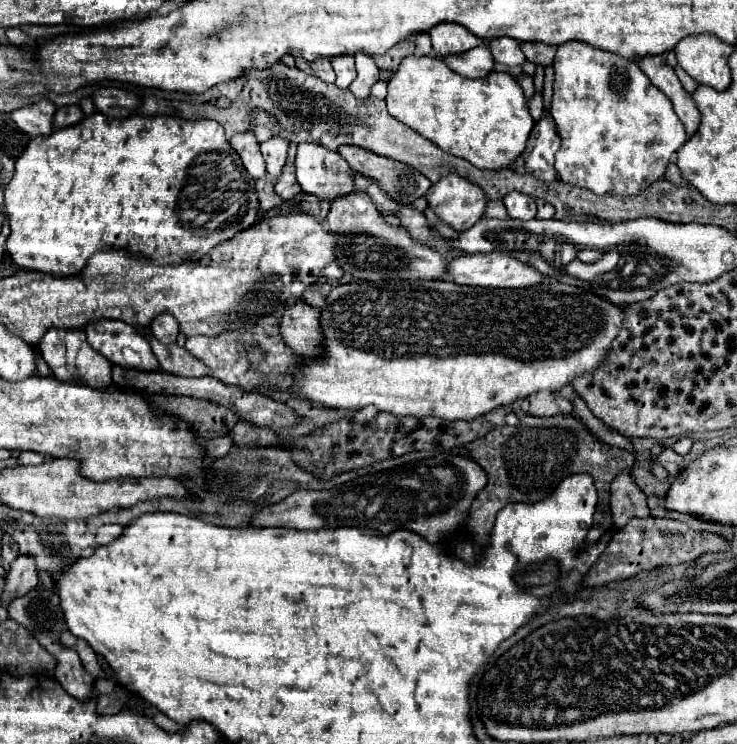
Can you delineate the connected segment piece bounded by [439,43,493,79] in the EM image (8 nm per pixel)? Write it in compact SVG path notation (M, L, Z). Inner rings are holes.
M485 43L477 45L471 51L465 51L459 55L445 55L439 59L445 61L445 65L449 69L453 69L455 73L459 73L463 77L471 77L471 79L485 77L493 69L493 57L491 57Z

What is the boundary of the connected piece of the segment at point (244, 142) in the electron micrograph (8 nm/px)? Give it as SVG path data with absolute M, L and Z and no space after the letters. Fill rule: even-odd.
M251 131L247 133L239 133L239 135L233 135L229 139L231 147L239 153L247 173L253 177L253 179L259 179L259 177L265 177L265 161L261 157L261 151L259 151L259 143L255 139L255 135Z

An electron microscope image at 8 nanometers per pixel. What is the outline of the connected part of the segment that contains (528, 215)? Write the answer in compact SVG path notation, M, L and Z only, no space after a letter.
M511 191L505 199L503 199L509 217L521 219L521 221L529 221L535 217L535 197L525 195L521 191Z

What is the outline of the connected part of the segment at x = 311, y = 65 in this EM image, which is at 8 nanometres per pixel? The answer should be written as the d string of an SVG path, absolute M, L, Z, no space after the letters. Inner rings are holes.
M299 57L297 59L297 67L301 71L305 71L307 75L323 79L325 83L333 83L335 81L335 71L333 71L333 67L331 67L331 63L329 63L327 57L319 57L315 61L305 61L305 59Z

